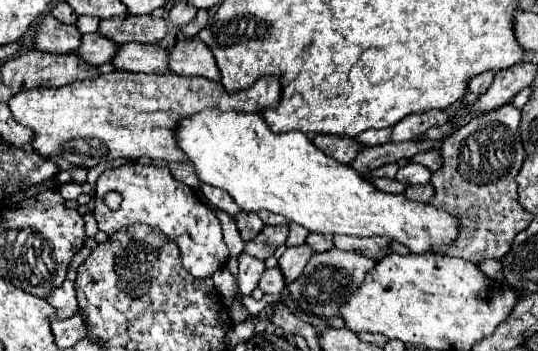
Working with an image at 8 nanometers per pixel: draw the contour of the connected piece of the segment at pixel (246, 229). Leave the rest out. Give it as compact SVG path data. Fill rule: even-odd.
M240 212L236 216L236 222L238 222L240 234L246 242L256 238L256 234L260 234L260 230L264 230L264 222L254 212Z

